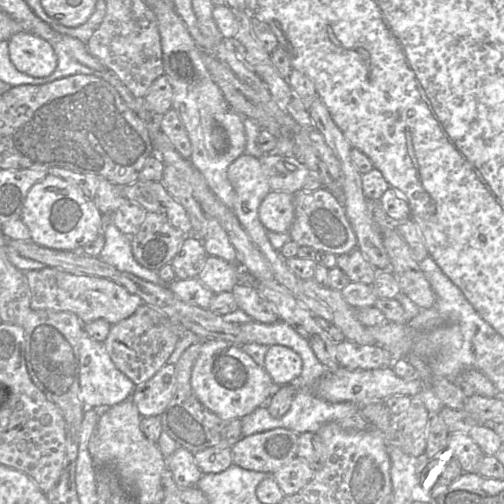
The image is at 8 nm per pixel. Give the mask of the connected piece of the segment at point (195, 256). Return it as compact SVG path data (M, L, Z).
M188 237L170 265L175 272L176 279L197 278L208 257L202 242L193 237Z

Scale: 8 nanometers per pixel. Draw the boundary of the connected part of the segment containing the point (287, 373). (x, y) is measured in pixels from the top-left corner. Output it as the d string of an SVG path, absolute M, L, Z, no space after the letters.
M282 346L268 347L264 369L277 387L294 383L302 373L302 358L294 350Z

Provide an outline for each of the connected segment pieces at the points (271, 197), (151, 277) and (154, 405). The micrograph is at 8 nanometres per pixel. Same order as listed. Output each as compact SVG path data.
M271 191L262 201L258 213L268 233L289 233L295 217L294 197Z
M106 222L102 234L104 246L98 258L116 269L130 273L155 285L164 285L157 271L140 265L134 258L131 248L131 236L121 233L112 222Z
M166 364L151 379L135 387L130 400L137 406L142 418L160 416L176 391L175 365Z

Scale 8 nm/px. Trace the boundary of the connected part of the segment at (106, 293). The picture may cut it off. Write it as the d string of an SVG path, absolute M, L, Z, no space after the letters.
M45 267L25 273L31 292L33 310L53 310L74 313L83 324L103 319L111 325L131 315L144 303L115 282L96 276L74 275L57 268Z

